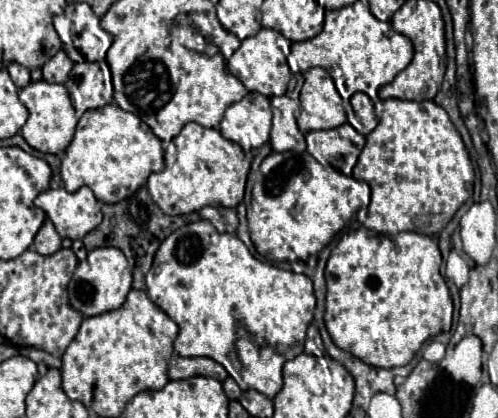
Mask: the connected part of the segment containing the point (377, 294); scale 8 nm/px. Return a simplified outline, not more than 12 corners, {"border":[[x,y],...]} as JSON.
{"border":[[345,234],[325,268],[335,346],[405,366],[451,328],[435,238]]}

